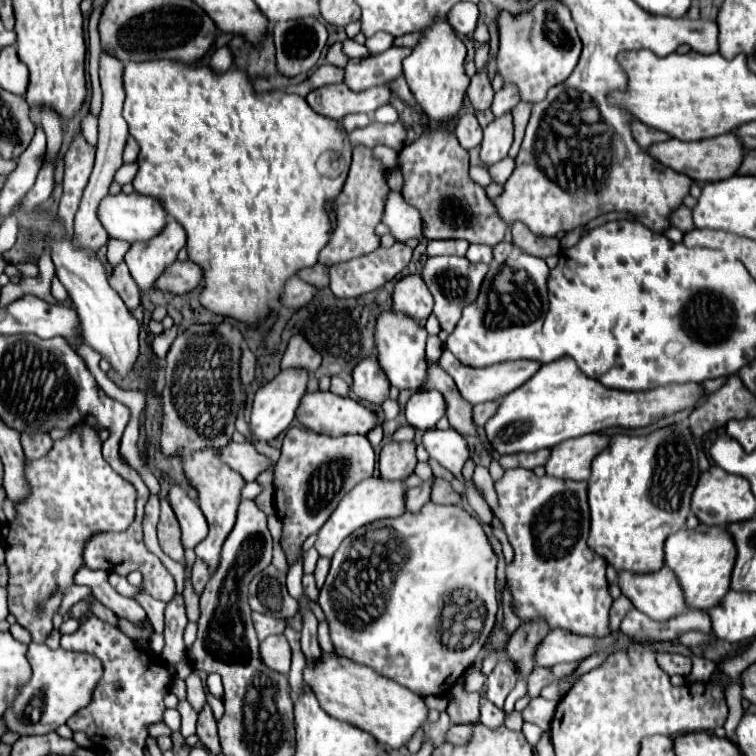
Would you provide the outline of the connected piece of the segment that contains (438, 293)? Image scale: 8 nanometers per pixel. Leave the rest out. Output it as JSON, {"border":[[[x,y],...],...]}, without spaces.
{"border":[[[434,256],[428,258],[422,268],[422,280],[434,296],[434,314],[442,326],[442,330],[452,332],[456,322],[460,320],[462,308],[472,304],[478,296],[480,284],[488,272],[486,264],[472,264],[462,256]]]}

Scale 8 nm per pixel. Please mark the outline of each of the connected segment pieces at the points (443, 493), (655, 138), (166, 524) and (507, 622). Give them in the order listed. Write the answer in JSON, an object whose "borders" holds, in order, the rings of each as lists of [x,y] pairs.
{"borders":[[[[436,478],[434,484],[432,484],[432,498],[430,498],[434,504],[460,504],[460,494],[452,490],[450,482],[442,480],[442,478]]],[[[636,120],[636,122],[632,124],[632,134],[634,134],[636,142],[638,142],[638,144],[640,144],[644,150],[648,150],[652,144],[666,142],[666,140],[670,138],[668,134],[664,134],[664,132],[656,130],[656,128],[650,128],[650,126],[642,124],[640,120]]],[[[160,498],[160,522],[158,522],[158,542],[166,556],[184,564],[184,548],[180,540],[180,526],[166,498]]],[[[505,582],[505,587],[502,594],[502,608],[504,613],[504,630],[508,637],[515,632],[515,630],[520,626],[520,620],[513,614],[510,606],[511,594],[508,590],[508,585]]]]}

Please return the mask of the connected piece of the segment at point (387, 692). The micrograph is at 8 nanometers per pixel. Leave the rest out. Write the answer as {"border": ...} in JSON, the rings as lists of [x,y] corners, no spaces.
{"border":[[[326,654],[318,664],[306,666],[304,680],[332,718],[362,728],[380,744],[390,748],[402,748],[408,744],[418,728],[428,720],[428,706],[422,696],[416,696],[412,690],[388,680],[386,676],[378,676],[372,668],[364,668],[336,654]]]}

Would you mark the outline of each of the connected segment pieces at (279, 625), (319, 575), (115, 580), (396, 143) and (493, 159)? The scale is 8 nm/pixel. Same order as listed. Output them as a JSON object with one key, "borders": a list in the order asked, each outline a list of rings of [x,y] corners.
{"borders":[[[[252,612],[252,622],[254,622],[254,628],[256,628],[256,634],[258,634],[260,642],[266,636],[270,636],[270,634],[282,634],[288,624],[292,624],[294,630],[300,630],[300,618],[294,618],[294,620],[276,620],[272,616],[264,616],[264,614],[258,614],[258,612]]],[[[320,558],[320,560],[318,560],[318,566],[316,566],[316,572],[314,572],[318,588],[322,588],[326,576],[328,576],[328,568],[330,568],[330,560],[328,560],[328,558]]],[[[110,574],[110,584],[116,588],[116,592],[120,592],[122,596],[128,596],[128,598],[136,598],[140,594],[140,588],[138,586],[132,586],[126,576],[120,576],[120,574]]],[[[372,122],[366,128],[356,128],[352,132],[348,132],[348,140],[352,146],[390,146],[396,152],[400,152],[404,148],[404,138],[406,138],[406,130],[400,122],[396,124],[378,124]]],[[[512,116],[496,118],[488,128],[484,128],[484,140],[480,144],[480,160],[486,168],[504,160],[512,146]]]]}

